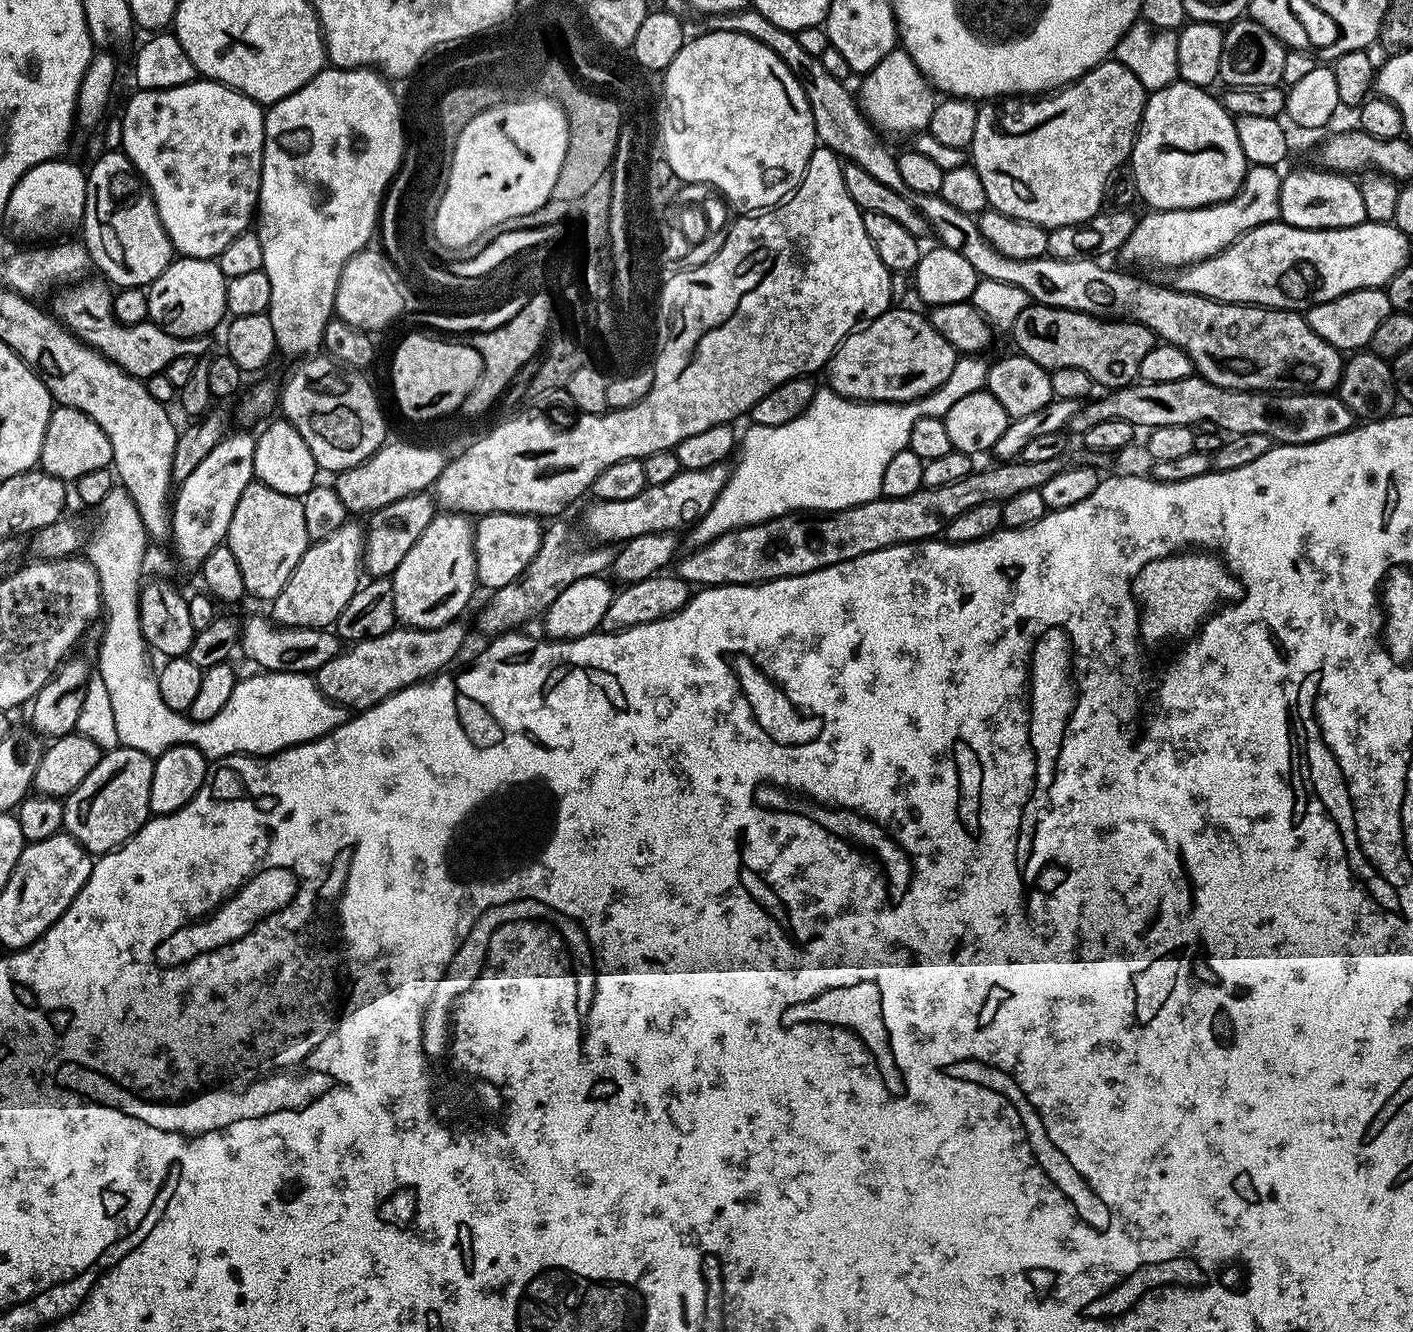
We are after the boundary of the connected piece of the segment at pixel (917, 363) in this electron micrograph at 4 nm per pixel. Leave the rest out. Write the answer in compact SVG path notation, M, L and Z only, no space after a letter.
M893 306L874 320L857 327L836 348L836 353L826 365L827 387L847 400L858 400L874 404L907 404L910 400L930 394L950 378L958 359L955 348L934 330L931 319L919 316L908 308Z

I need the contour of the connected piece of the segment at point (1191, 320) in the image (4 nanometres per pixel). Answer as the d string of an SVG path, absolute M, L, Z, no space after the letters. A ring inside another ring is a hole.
M915 194L916 209L926 218L931 233L937 236L945 248L962 254L970 266L974 266L980 280L1006 282L1026 290L1029 301L1075 312L1088 312L1101 318L1127 318L1145 324L1163 343L1182 349L1192 360L1193 369L1205 380L1223 388L1246 390L1247 392L1332 392L1340 387L1340 375L1345 357L1341 349L1330 346L1314 330L1310 330L1307 319L1300 312L1288 312L1284 308L1262 308L1254 304L1223 304L1209 296L1193 292L1179 292L1171 286L1162 288L1150 284L1128 272L1116 268L1103 268L1096 258L1083 260L1055 260L1053 256L1039 256L1033 260L1006 258L982 234L977 217L950 206L940 195Z

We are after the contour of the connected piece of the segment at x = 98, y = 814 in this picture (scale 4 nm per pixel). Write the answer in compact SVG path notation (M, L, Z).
M119 746L112 751L105 751L100 757L98 766L82 778L82 786L78 786L64 800L64 827L79 844L93 854L113 852L121 848L124 843L149 820L150 813L150 782L152 781L153 757L142 754L142 750L130 750Z

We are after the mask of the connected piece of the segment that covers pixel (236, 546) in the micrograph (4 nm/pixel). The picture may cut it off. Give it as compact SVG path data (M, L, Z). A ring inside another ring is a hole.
M259 482L250 483L242 490L242 498L234 506L234 518L230 518L226 546L238 558L244 590L249 597L257 596L265 602L275 600L290 574L294 574L294 566L298 566L309 543L302 499L278 494L278 490Z

